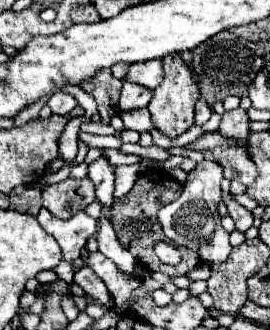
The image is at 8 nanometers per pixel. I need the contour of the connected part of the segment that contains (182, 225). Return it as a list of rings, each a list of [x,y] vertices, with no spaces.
[[[202,160],[192,172],[188,172],[188,180],[184,184],[182,194],[158,212],[158,220],[162,224],[166,238],[170,238],[178,246],[198,252],[200,260],[206,264],[226,262],[232,252],[232,246],[228,240],[230,234],[222,228],[220,224],[222,220],[218,214],[218,202],[222,200],[220,182],[223,177],[223,169],[218,162]]]

